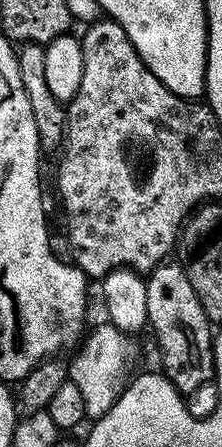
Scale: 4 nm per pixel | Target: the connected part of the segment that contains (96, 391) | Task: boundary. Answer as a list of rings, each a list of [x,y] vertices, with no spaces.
[[[104,320],[101,326],[91,330],[92,327],[83,339],[84,347],[73,356],[72,362],[70,361],[68,377],[71,382],[78,384],[78,388],[82,391],[88,418],[95,420],[102,417],[120,396],[122,383],[125,381],[124,373],[127,372],[128,361],[132,358],[133,339],[108,320]]]

